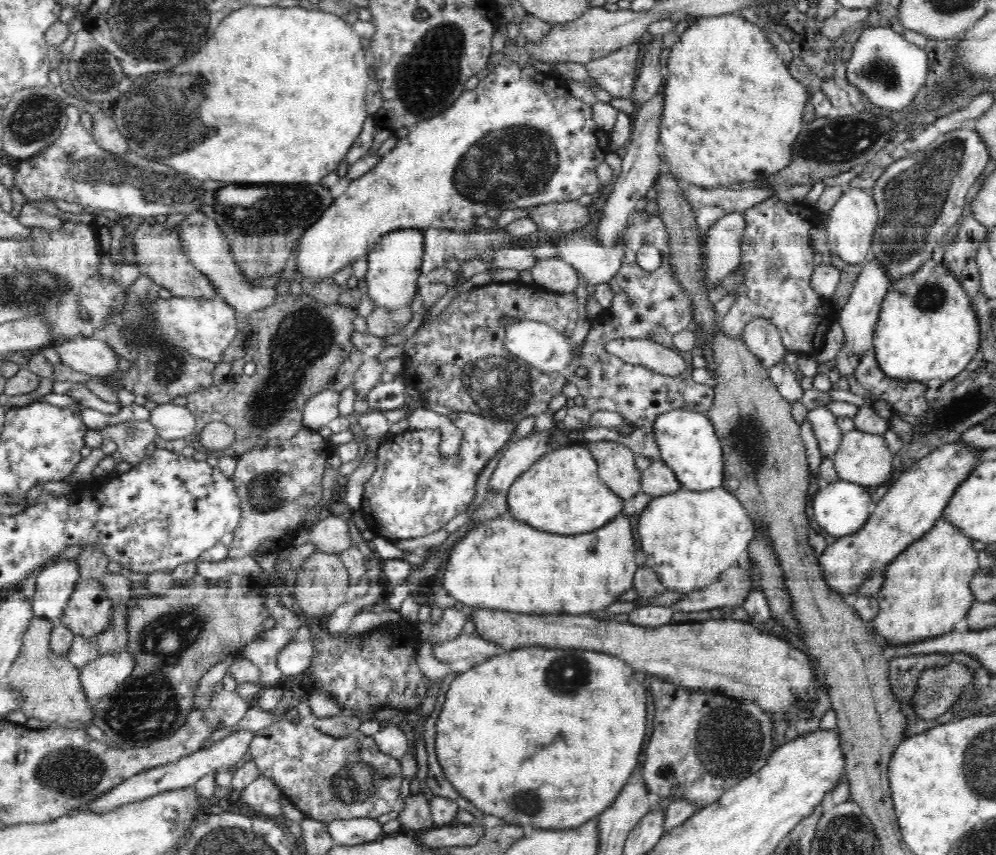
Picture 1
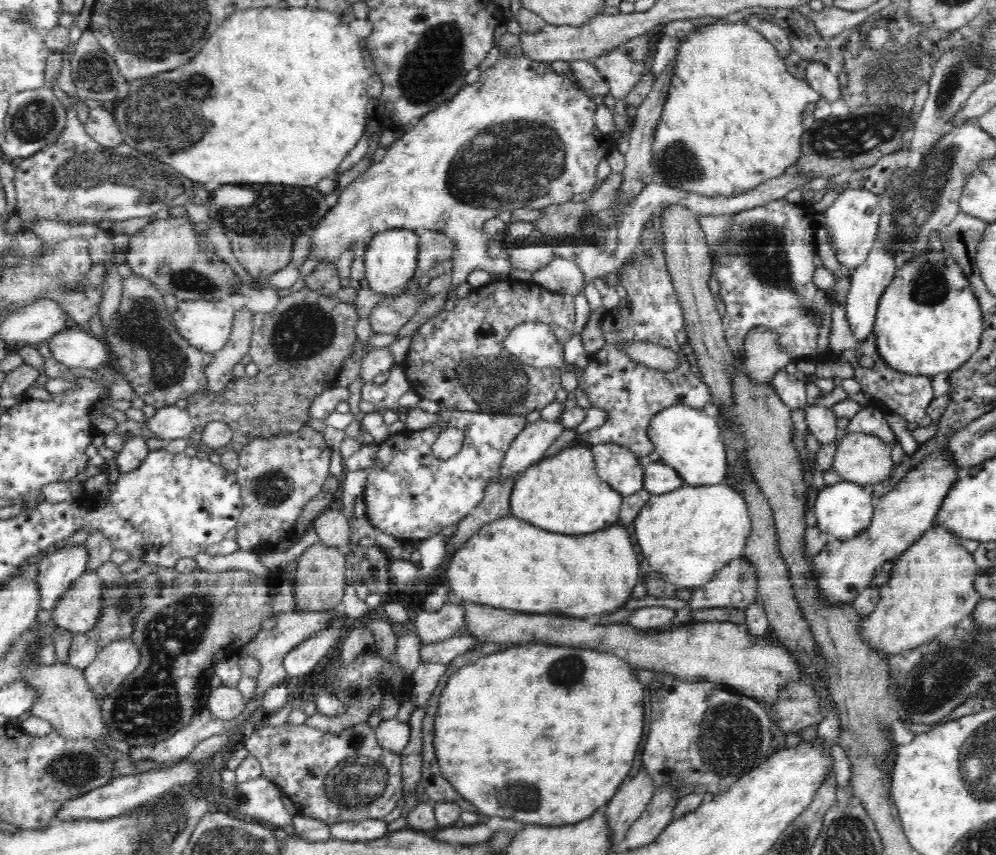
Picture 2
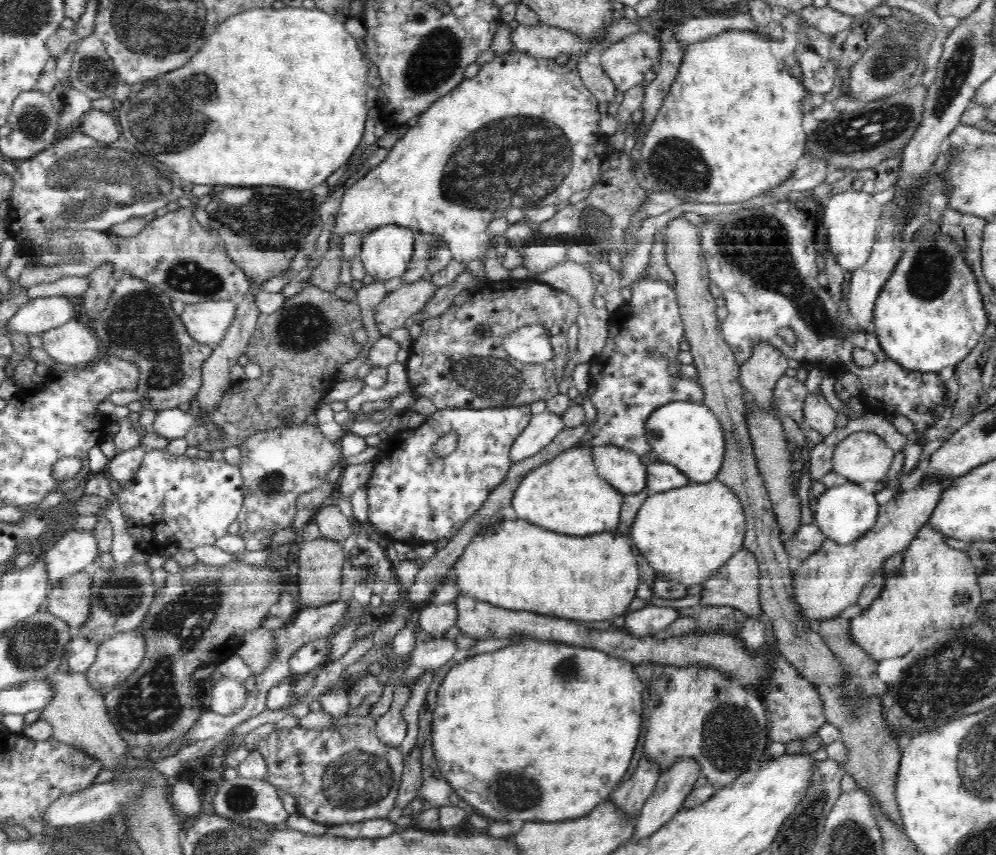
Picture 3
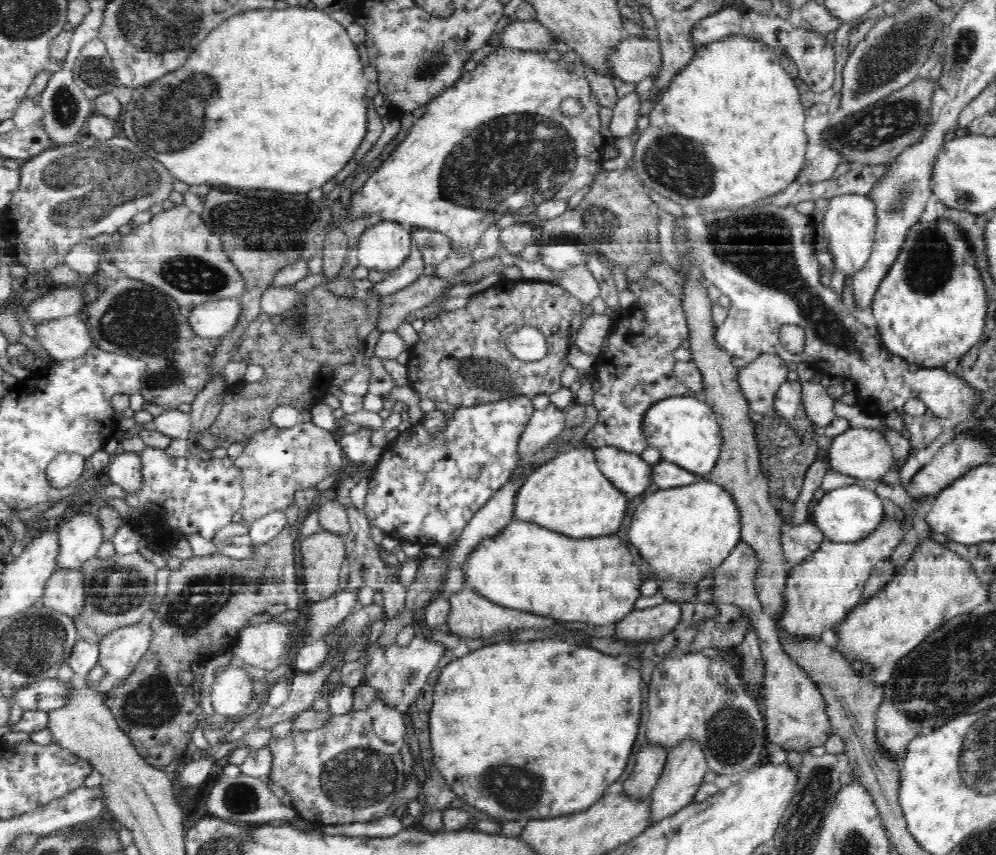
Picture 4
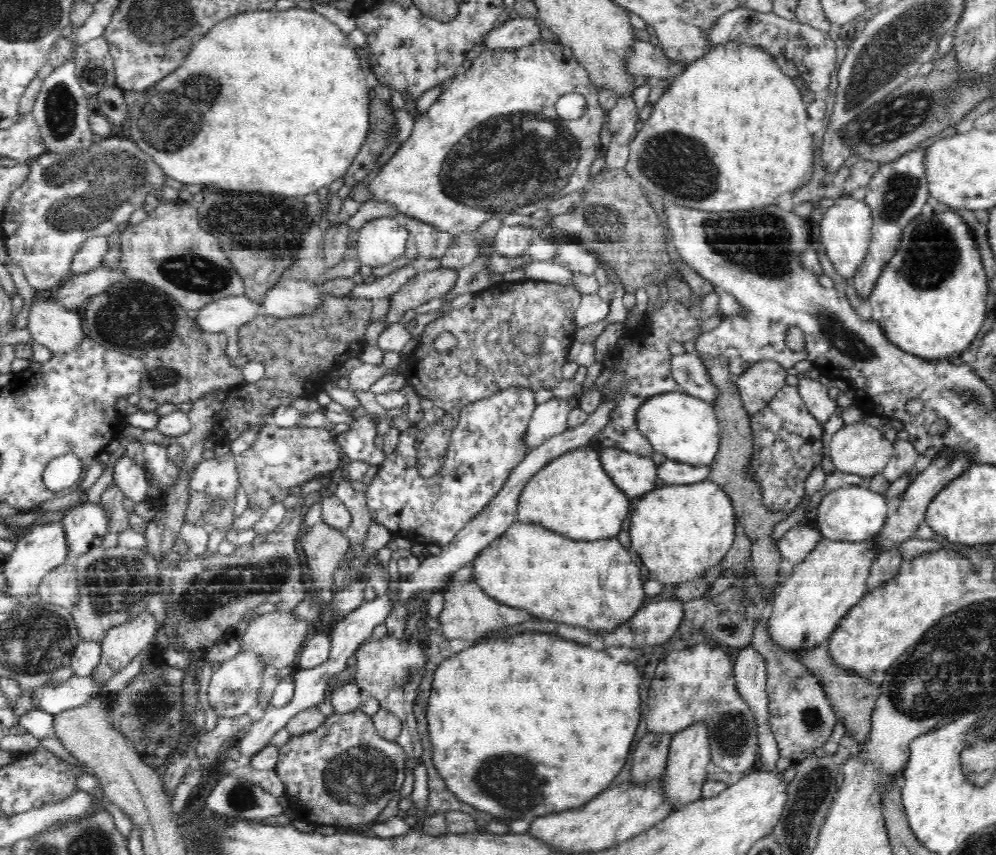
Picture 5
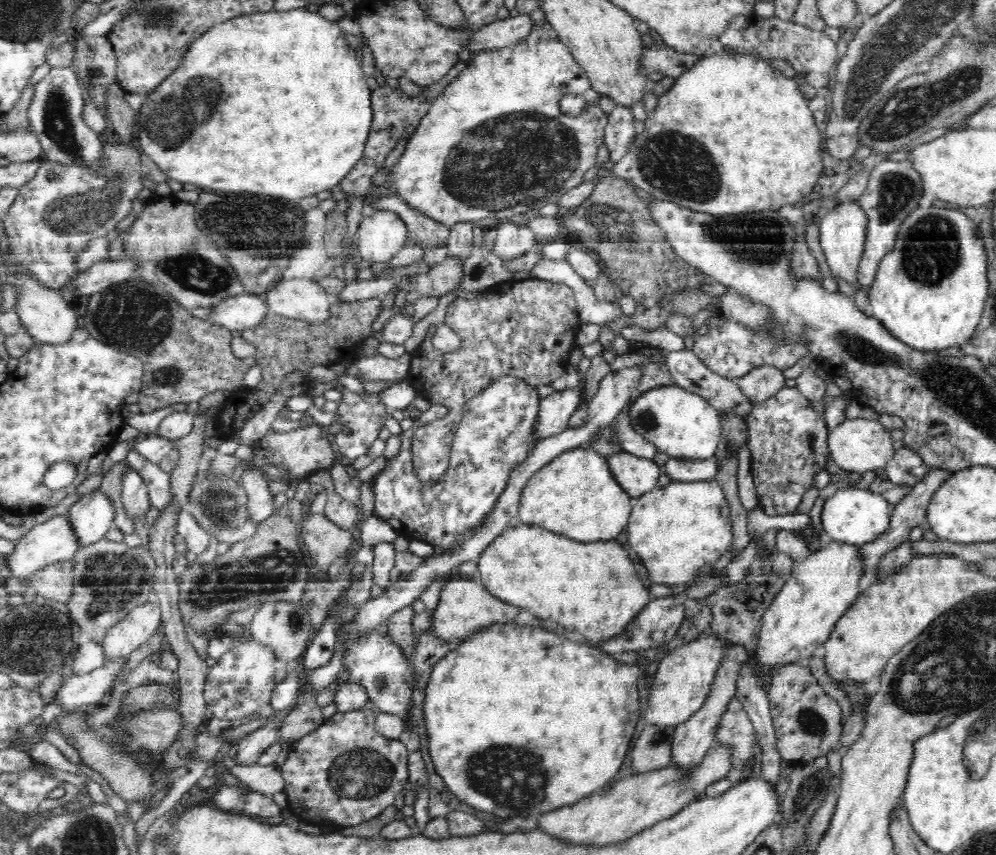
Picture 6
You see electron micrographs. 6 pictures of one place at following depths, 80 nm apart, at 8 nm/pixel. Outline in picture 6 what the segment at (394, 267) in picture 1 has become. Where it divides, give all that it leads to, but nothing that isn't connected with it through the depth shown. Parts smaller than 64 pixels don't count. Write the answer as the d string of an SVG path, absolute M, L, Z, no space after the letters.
M374 210L365 214L359 224L357 252L369 264L391 260L404 248L407 231L399 214L391 210Z

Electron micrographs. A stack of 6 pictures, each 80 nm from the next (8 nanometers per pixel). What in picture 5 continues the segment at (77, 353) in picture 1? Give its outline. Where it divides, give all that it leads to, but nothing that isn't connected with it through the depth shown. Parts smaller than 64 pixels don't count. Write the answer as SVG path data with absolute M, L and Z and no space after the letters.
M36 298L28 328L38 346L56 352L74 350L86 336L81 316L75 310L59 308L56 300L50 302L44 298Z

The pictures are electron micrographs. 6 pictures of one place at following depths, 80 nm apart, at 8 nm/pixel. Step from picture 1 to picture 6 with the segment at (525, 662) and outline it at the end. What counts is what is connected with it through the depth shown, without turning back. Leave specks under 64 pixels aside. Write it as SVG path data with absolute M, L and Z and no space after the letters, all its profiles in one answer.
M498 623L496 626L484 626L470 634L468 640L458 648L444 655L436 666L433 666L428 686L425 690L424 720L429 740L429 753L435 771L443 778L446 787L462 802L476 809L494 813L502 817L506 823L509 820L523 819L539 820L544 812L566 807L572 802L578 803L587 798L588 794L598 792L606 784L612 785L612 778L620 770L624 756L628 754L630 742L634 738L636 726L640 722L642 710L639 704L638 680L640 667L636 665L620 664L612 660L610 655L596 650L596 646L584 646L572 642L572 648L566 648L566 638L558 636L550 630L530 628L530 626L514 626Z

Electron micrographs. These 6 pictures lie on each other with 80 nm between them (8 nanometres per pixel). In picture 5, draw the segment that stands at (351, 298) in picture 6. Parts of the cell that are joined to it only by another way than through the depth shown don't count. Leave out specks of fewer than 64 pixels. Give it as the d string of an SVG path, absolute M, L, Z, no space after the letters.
M416 259L405 267L394 270L389 275L378 277L372 283L358 281L348 296L352 298L374 299L386 298L398 292L408 280L412 280L418 274L418 268L414 266Z

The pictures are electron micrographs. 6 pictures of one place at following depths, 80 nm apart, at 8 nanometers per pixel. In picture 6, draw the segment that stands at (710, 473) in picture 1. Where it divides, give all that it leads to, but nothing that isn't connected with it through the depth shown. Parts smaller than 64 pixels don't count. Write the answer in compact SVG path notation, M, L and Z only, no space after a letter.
M677 385L656 386L644 392L636 402L628 404L627 414L634 431L671 458L707 460L715 457L721 442L718 409L700 395Z

